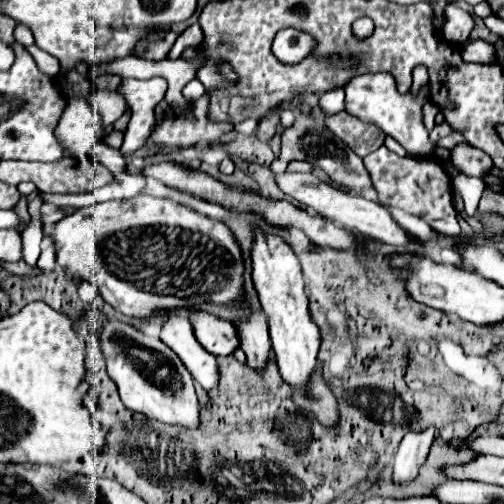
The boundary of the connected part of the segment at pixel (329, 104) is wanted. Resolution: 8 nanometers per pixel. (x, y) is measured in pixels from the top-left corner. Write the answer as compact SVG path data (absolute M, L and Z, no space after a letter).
M338 87L338 89L326 91L320 97L320 105L322 105L322 109L324 109L326 115L334 115L334 113L342 111L344 109L344 89Z

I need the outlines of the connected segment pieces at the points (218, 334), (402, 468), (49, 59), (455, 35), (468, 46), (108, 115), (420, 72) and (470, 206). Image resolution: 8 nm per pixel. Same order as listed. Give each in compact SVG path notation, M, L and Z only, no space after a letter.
M194 309L188 313L196 341L212 355L230 355L238 347L238 337L230 321L220 319L204 309Z
M434 427L424 431L408 431L394 455L394 479L398 483L410 481L418 475L418 467L424 463L428 449L434 441Z
M36 45L28 47L28 53L34 57L38 69L40 69L44 75L48 75L48 77L56 77L56 75L60 73L60 63L58 63L56 57L48 55L46 51L40 51L40 47L36 47Z
M448 5L446 7L446 23L444 23L444 29L442 29L442 35L446 41L466 41L470 37L474 29L474 19L468 11L464 11L462 7L458 5Z
M470 41L460 45L461 55L466 63L490 63L494 61L494 45L482 41Z
M96 89L90 97L90 105L100 113L102 127L110 127L126 111L126 99L118 91Z
M419 65L414 68L413 73L413 83L411 87L411 92L416 94L420 88L428 82L429 76L426 67Z
M456 177L452 179L452 185L458 189L458 193L462 195L464 199L464 207L466 207L466 213L470 217L474 217L476 209L478 209L478 201L480 201L480 187L476 185L478 179L472 179L472 177Z

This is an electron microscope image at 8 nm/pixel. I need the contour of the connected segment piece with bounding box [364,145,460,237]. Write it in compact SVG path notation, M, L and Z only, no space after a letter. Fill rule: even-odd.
M384 145L376 149L374 153L364 157L364 165L370 173L372 185L378 191L378 199L384 205L394 205L404 209L410 215L416 215L424 219L430 227L434 227L440 233L458 237L460 225L456 209L452 207L452 195L450 195L450 177L446 175L446 169L434 161L434 159L420 159L420 157L398 157L396 153L388 151Z

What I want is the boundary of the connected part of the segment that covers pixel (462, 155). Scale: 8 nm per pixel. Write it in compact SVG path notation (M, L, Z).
M458 145L452 149L450 163L464 175L476 175L482 179L492 167L493 161L489 155L472 145Z

